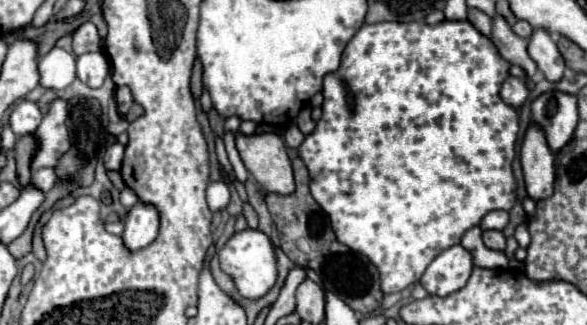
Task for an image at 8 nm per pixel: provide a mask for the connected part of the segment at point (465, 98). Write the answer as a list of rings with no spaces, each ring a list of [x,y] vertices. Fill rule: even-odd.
[[[441,21],[437,25],[425,25],[425,23],[375,23],[375,25],[363,25],[353,39],[347,43],[341,59],[341,67],[335,73],[329,73],[323,83],[323,117],[317,121],[317,129],[305,137],[301,143],[299,157],[307,165],[311,183],[311,195],[321,205],[321,209],[329,215],[331,227],[337,235],[337,239],[343,245],[349,245],[349,249],[369,257],[369,261],[377,267],[381,275],[381,289],[385,293],[395,293],[401,289],[407,289],[409,285],[417,283],[425,269],[431,265],[433,257],[441,253],[441,249],[449,249],[459,243],[461,235],[479,225],[481,217],[487,211],[503,209],[511,211],[517,201],[517,181],[511,169],[513,157],[515,157],[515,141],[519,133],[519,117],[517,111],[503,103],[499,97],[501,83],[509,75],[509,63],[497,53],[497,47],[483,37],[469,21]],[[347,83],[349,91],[355,97],[355,111],[347,107],[347,89],[343,85]]]

